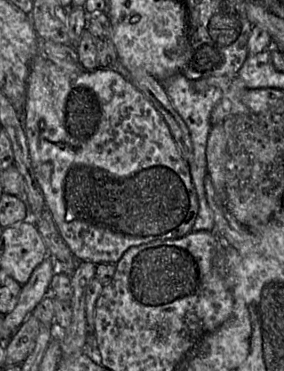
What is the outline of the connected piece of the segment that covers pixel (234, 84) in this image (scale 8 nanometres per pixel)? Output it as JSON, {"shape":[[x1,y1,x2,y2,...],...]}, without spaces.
{"shape":[[209,76,193,82,193,89,197,92,204,92,212,86,222,90,222,97,211,111,211,125,222,123,229,116,253,113,242,102,242,95,248,88,239,76]]}

